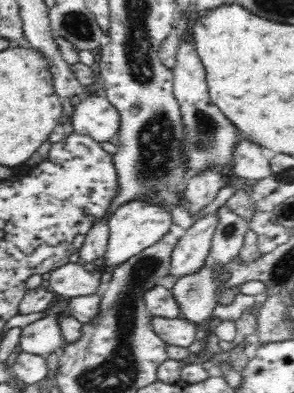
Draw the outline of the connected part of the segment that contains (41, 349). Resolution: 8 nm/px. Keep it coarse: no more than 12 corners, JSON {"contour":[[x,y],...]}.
{"contour":[[68,300],[21,328],[19,351],[47,358],[66,344],[58,319]]}

